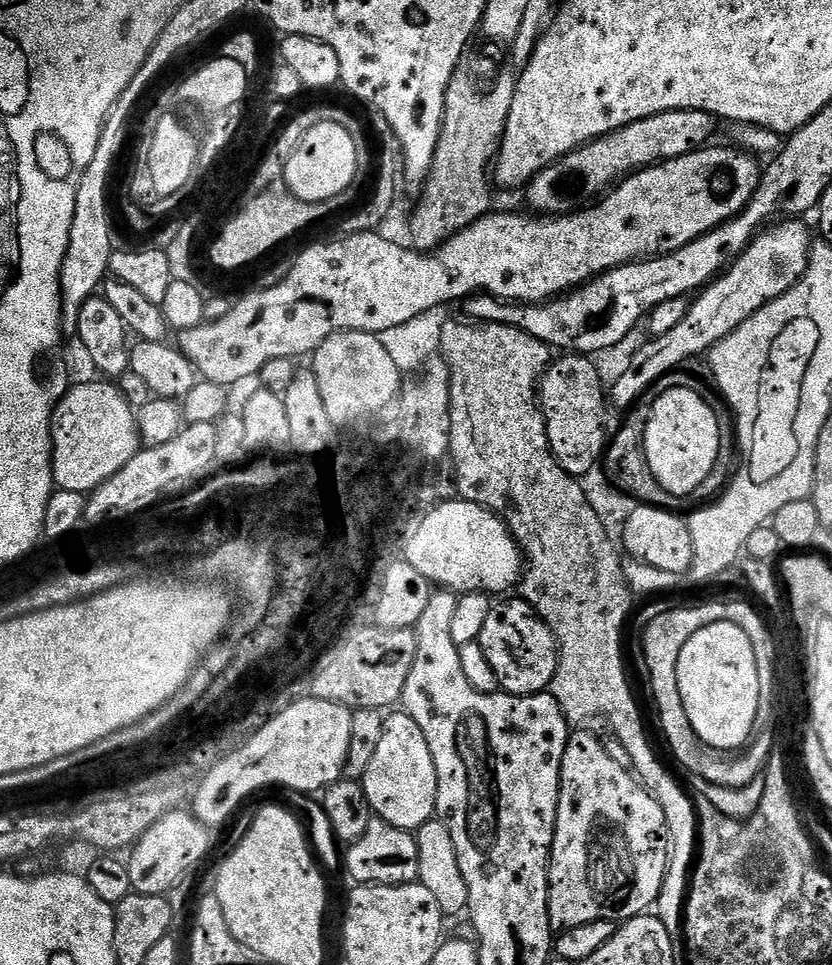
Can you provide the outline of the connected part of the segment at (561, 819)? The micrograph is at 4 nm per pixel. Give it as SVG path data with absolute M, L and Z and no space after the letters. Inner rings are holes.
M588 730L569 735L560 767L560 801L556 833L548 862L548 913L553 929L577 928L590 922L623 922L643 916L657 903L668 872L668 823L655 796L627 767L623 768Z

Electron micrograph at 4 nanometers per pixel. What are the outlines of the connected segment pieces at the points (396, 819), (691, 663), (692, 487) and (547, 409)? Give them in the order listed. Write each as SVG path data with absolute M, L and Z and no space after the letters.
M396 711L384 717L382 738L374 750L374 759L366 766L362 783L373 813L379 819L415 833L436 815L438 774L434 774L434 758L430 758L430 747L421 727L407 712Z
M720 621L694 633L682 647L677 678L689 724L700 743L717 753L732 754L753 739L759 704L758 670L751 640L738 625Z
M675 388L661 392L654 406L648 409L644 426L644 453L652 477L670 496L699 493L706 474L714 470L720 449L718 418L708 403L694 390Z
M564 354L561 360L553 359L544 370L538 385L538 407L544 415L544 433L548 436L548 446L552 457L566 470L566 474L583 478L591 468L601 463L606 447L604 436L604 400L606 404L606 385L599 378L593 361L584 354Z

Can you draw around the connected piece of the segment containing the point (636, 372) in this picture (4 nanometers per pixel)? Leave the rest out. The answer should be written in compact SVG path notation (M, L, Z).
M797 218L765 227L752 240L751 246L732 261L727 271L717 276L689 303L688 313L682 322L678 322L678 326L674 326L674 330L666 330L666 334L661 336L652 336L634 354L626 374L610 385L611 403L613 400L621 410L631 408L657 380L677 371L687 360L692 360L703 352L704 355L711 353L714 345L738 330L738 326L762 310L762 306L774 302L774 298L792 289L806 274L808 258L812 255L814 236L808 233L804 223L803 219Z

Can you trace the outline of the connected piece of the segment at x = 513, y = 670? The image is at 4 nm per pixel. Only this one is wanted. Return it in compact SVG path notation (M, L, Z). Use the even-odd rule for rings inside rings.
M523 598L508 600L505 604L497 603L490 610L490 618L486 618L486 626L482 626L482 634L478 643L482 646L482 654L486 654L486 662L490 662L494 674L498 674L501 689L510 696L532 696L535 692L543 692L549 687L560 663L560 653L556 647L556 636L548 625L537 616L532 607Z

